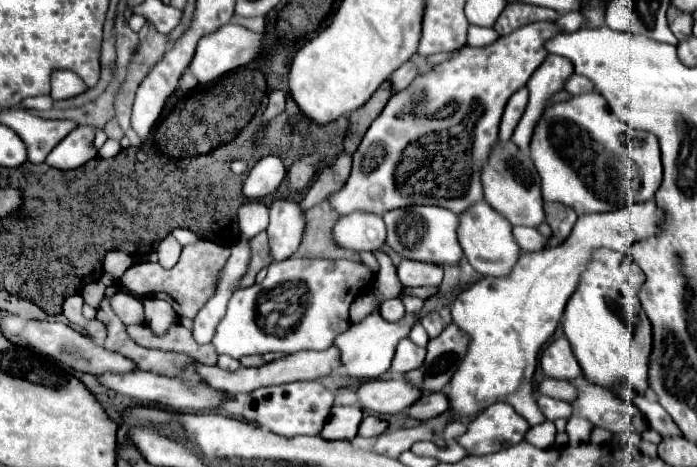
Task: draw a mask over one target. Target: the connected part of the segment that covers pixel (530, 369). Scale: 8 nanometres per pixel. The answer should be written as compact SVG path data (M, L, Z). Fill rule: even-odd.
M653 199L611 213L583 215L577 219L565 243L539 253L523 253L507 279L485 277L459 294L450 307L451 317L460 329L471 335L471 351L467 351L467 359L463 359L445 389L451 411L443 413L443 421L451 421L453 415L477 415L497 401L507 401L529 425L545 423L547 419L537 407L533 393L537 355L555 333L593 251L599 247L615 247L615 251L629 249L635 241L659 235L659 223L663 223L663 219L665 211Z

